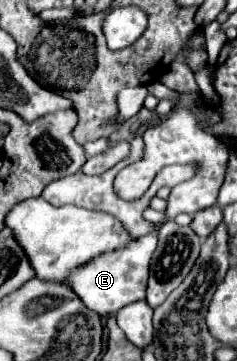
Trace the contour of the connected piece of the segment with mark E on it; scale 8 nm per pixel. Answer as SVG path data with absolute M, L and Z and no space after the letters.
M162 222L156 224L154 232L128 242L124 248L94 256L92 260L88 260L88 264L82 264L80 268L76 268L76 272L72 272L72 276L68 276L68 280L62 280L62 284L66 284L68 288L72 286L72 292L76 292L76 296L80 296L80 300L100 316L118 312L124 304L144 300L146 298L146 282L148 282L148 264L156 250L160 226L162 226Z

